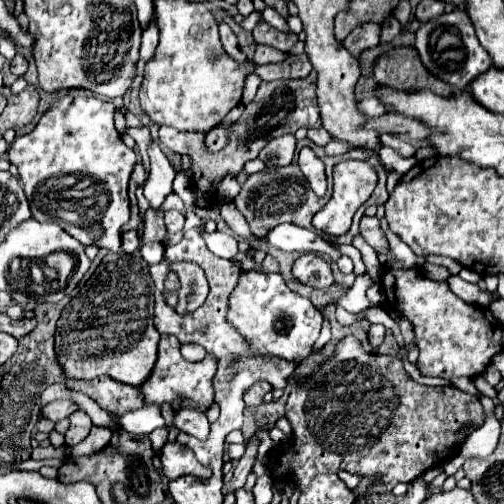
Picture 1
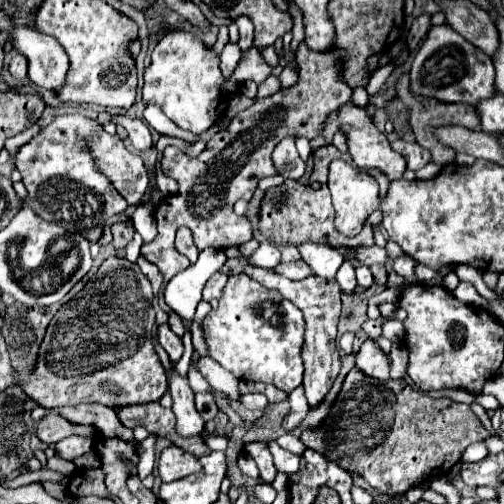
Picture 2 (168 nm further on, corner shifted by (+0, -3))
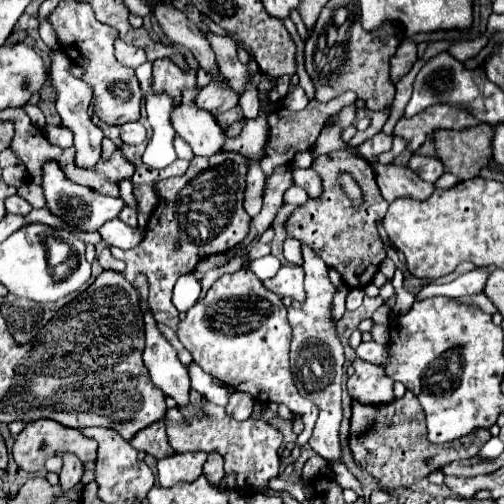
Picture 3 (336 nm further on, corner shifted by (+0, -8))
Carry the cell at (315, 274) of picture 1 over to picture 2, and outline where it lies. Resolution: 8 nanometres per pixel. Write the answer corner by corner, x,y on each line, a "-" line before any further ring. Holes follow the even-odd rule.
304,261
278,263
278,265
274,267
274,271
276,271
278,275
284,275
284,277
292,279
292,281
302,281
302,279
306,279
306,277
310,275
310,267
308,267

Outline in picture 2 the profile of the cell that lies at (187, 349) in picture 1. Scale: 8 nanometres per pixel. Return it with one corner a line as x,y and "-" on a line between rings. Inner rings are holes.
200,357
200,361
196,363
196,367
200,369
200,373
204,375
204,379
220,393
224,393
228,399
232,401
240,401
240,389
238,389
238,379
222,369
216,361
208,359
208,357

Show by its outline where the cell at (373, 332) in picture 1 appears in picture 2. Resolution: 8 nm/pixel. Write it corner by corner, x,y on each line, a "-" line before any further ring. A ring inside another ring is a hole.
368,339
362,343
360,351
356,353
356,367
374,379
386,381
390,377
390,361
388,357

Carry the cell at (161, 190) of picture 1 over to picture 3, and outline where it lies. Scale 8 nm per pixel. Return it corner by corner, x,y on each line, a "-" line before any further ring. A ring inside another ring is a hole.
128,122
128,124
124,124
122,132
120,132
120,138
126,144
142,144
142,142
148,140
146,128
140,122

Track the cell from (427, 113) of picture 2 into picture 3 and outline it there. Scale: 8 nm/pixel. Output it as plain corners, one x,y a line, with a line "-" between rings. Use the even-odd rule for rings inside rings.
478,124
464,130
436,130
432,142
436,156
458,180
478,176
482,166
492,160
490,136
494,128
490,124

